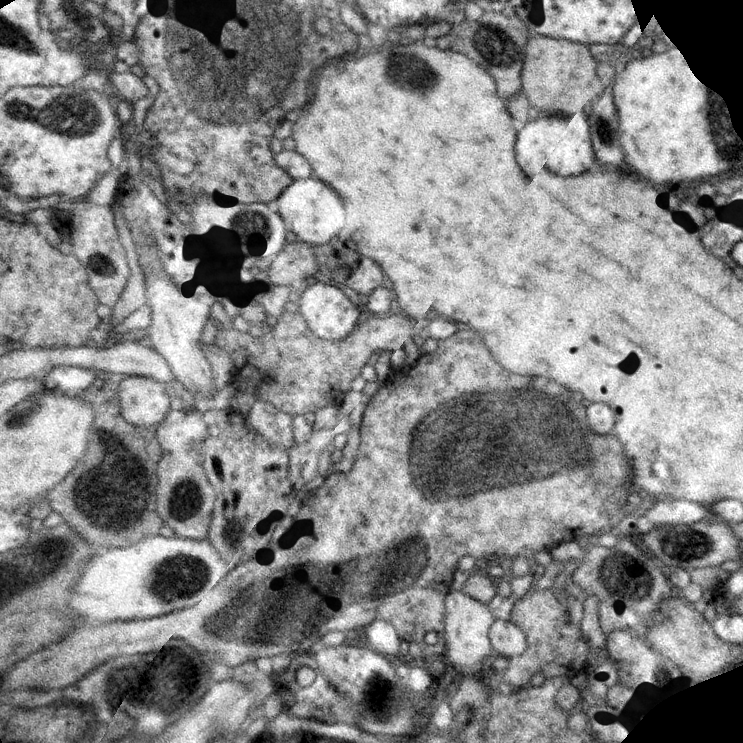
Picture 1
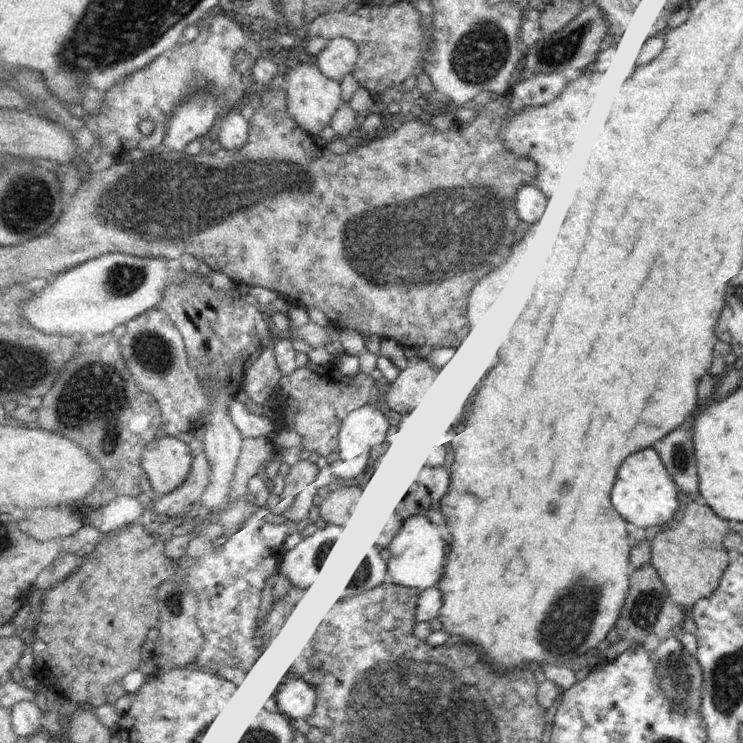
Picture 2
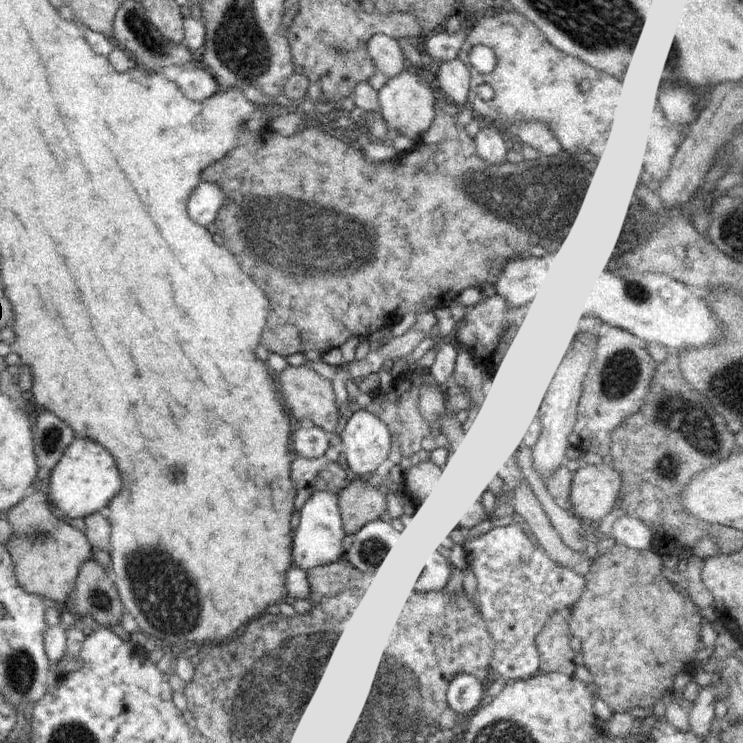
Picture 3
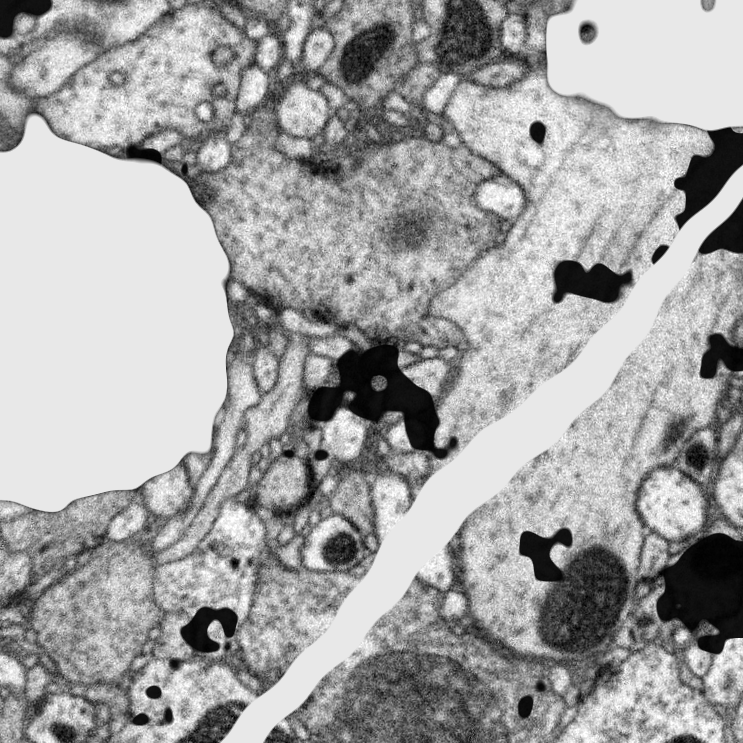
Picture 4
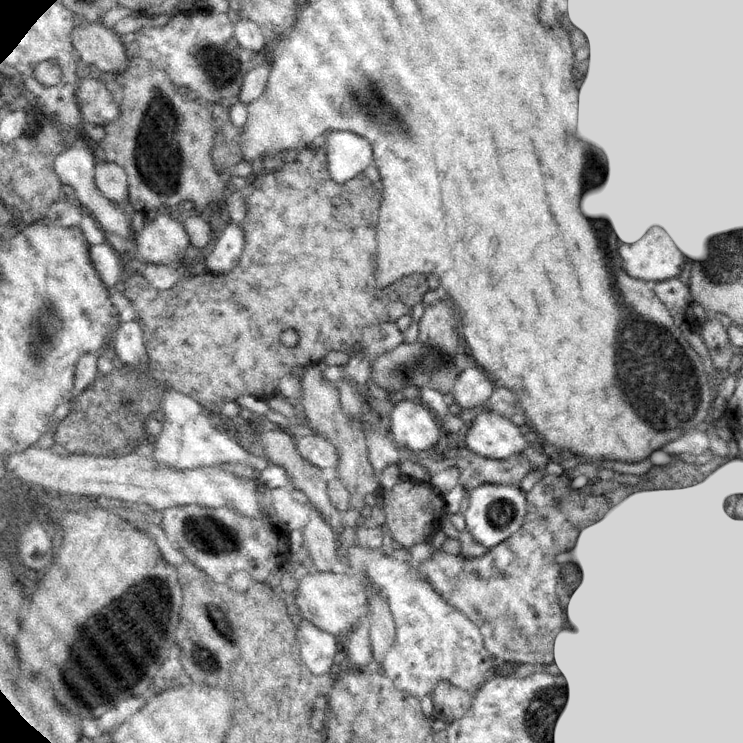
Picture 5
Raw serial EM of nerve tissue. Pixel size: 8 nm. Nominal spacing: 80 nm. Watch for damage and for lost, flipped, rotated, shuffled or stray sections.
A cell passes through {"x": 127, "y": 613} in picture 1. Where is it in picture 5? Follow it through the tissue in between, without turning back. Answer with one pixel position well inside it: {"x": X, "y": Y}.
{"x": 189, "y": 439}

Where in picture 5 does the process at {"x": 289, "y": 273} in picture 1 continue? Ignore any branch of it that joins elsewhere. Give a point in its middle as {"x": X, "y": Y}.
{"x": 474, "y": 470}

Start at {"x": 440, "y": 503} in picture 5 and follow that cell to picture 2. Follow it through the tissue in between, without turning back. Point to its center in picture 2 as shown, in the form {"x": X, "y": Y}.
{"x": 297, "y": 482}

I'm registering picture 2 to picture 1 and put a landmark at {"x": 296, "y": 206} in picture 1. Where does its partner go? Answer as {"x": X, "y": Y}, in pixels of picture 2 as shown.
{"x": 403, "y": 570}

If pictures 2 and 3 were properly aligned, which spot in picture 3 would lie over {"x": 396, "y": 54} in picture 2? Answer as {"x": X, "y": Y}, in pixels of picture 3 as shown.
{"x": 323, "y": 51}

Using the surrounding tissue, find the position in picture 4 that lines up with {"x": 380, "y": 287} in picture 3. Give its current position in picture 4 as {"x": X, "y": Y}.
{"x": 337, "y": 285}

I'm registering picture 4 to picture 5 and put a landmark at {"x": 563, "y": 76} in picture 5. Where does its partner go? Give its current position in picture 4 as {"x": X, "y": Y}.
{"x": 730, "y": 319}

